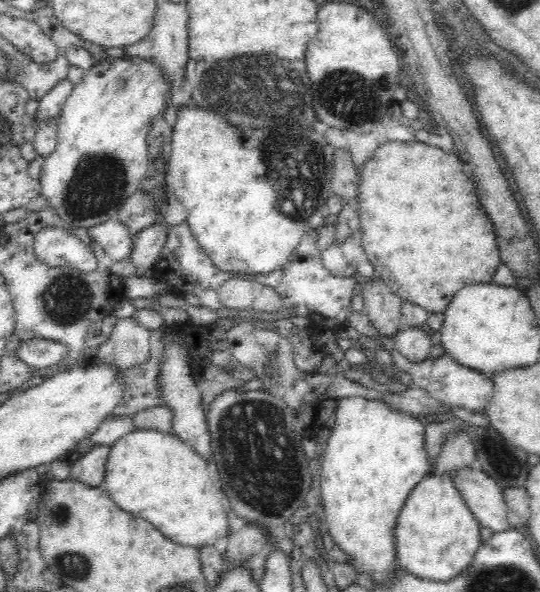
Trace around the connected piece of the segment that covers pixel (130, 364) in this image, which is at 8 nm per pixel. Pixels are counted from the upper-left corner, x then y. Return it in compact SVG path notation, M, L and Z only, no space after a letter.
M131 317L118 319L107 340L98 346L97 359L112 362L121 371L137 368L150 359L151 333Z

